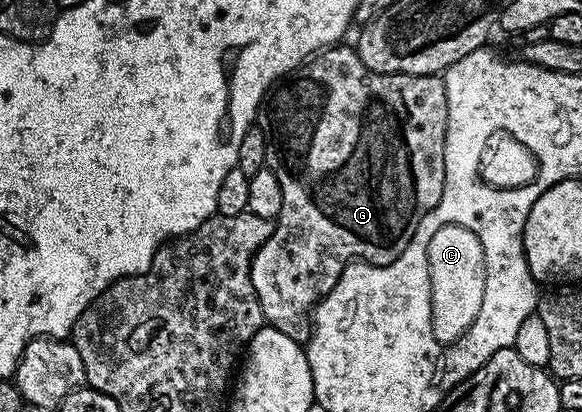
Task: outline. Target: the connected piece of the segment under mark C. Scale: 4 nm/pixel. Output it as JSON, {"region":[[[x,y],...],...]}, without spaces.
{"region":[[[459,223],[435,230],[428,248],[431,284],[431,324],[434,338],[441,344],[456,342],[481,310],[484,299],[484,249],[478,236]]]}

